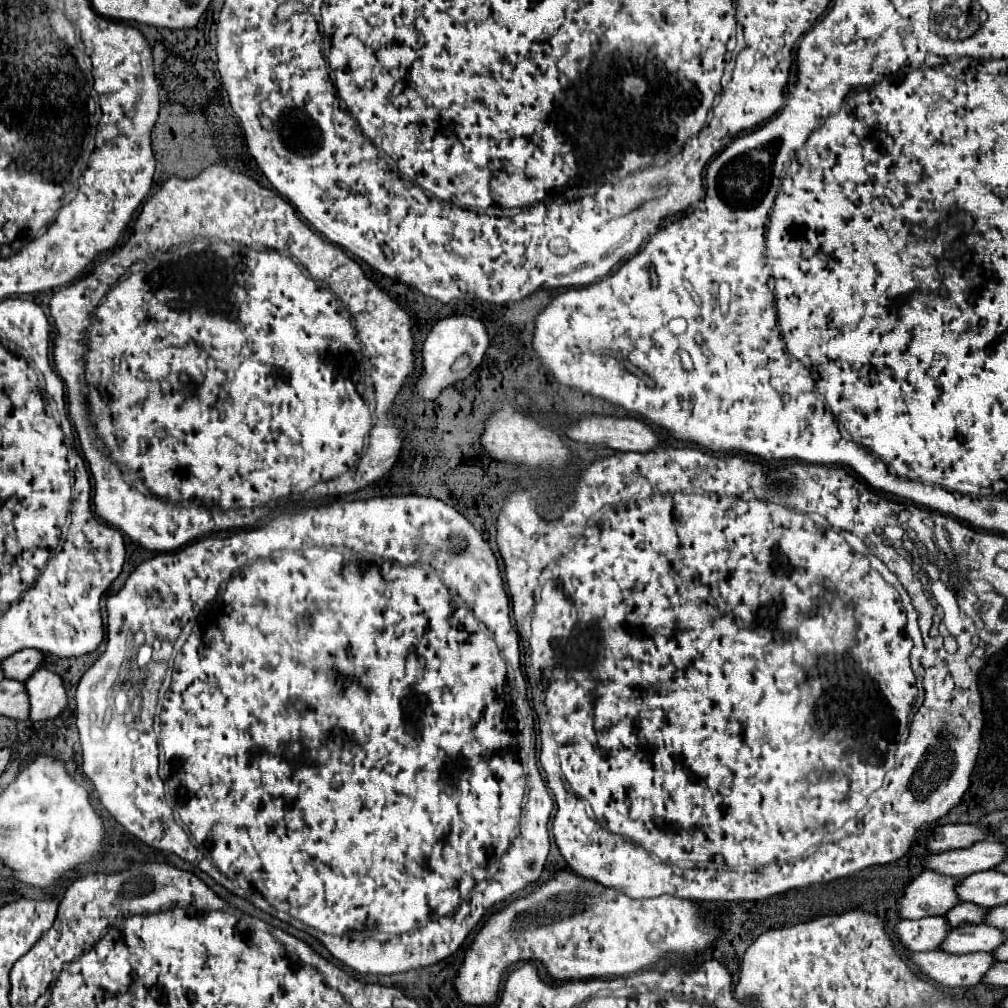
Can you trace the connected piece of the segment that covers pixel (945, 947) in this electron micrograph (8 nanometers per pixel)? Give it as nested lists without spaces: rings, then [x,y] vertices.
[[[967,925],[961,929],[951,929],[943,943],[939,945],[945,953],[977,953],[977,951],[993,951],[997,945],[1005,941],[1005,933],[997,933],[997,929],[989,929],[989,925]]]

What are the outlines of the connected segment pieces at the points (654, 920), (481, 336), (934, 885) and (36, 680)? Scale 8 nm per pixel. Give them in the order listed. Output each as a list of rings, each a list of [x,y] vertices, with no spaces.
[[[563,869],[555,873],[555,877],[547,883],[539,885],[531,895],[517,899],[503,911],[491,915],[491,919],[477,933],[473,945],[465,953],[465,963],[455,979],[455,989],[461,1001],[469,1005],[491,1005],[497,999],[505,969],[517,961],[531,959],[543,961],[549,975],[559,981],[630,975],[649,967],[667,951],[681,955],[699,953],[717,937],[717,931],[717,923],[711,917],[703,919],[693,901],[681,901],[671,895],[661,895],[655,899],[631,899],[595,881],[579,877],[569,869]]]
[[[453,315],[453,317],[437,321],[433,329],[429,331],[423,343],[423,349],[421,349],[423,373],[415,381],[419,401],[425,401],[425,403],[435,401],[445,387],[469,377],[469,373],[481,363],[487,347],[489,347],[489,337],[487,337],[485,325],[479,319],[465,317],[465,315]]]
[[[923,871],[905,887],[903,897],[897,903],[899,917],[921,919],[929,915],[945,915],[959,903],[957,893],[953,893],[953,885],[957,885],[957,881],[959,879]]]
[[[45,667],[33,671],[25,681],[25,691],[29,697],[31,721],[55,719],[67,707],[67,693],[61,677]]]

